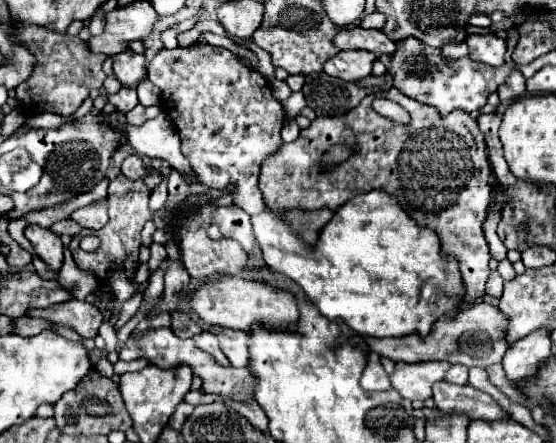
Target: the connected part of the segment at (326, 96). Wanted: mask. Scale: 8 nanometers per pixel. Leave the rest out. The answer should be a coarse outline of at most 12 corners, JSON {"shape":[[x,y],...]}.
{"shape":[[319,72],[303,84],[317,116],[341,116],[387,92],[389,74],[345,82]]}

